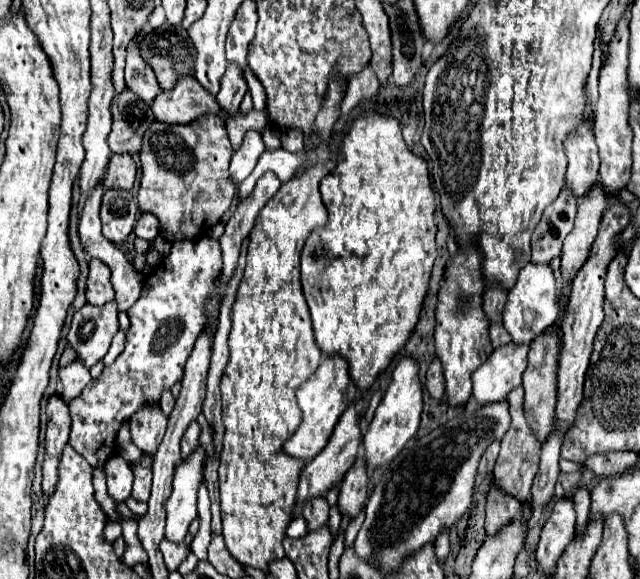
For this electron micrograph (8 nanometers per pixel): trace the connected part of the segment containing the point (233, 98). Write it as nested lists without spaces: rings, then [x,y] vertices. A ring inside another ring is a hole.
[[[229,64],[223,78],[221,78],[221,90],[215,96],[217,104],[221,108],[221,118],[223,120],[237,114],[245,92],[247,92],[247,82],[245,82],[241,70],[235,64]]]

